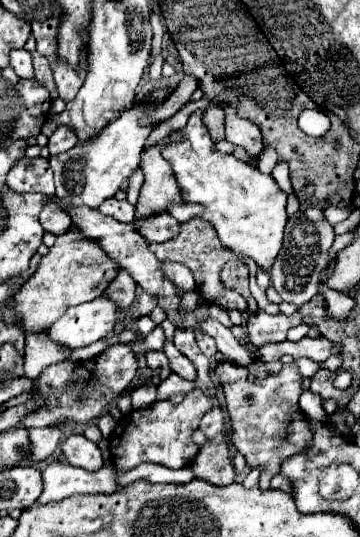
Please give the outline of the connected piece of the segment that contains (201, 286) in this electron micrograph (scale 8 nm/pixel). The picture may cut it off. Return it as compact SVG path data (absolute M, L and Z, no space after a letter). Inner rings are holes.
M196 218L196 220L190 220L186 224L180 224L178 238L168 240L168 242L162 242L162 244L150 244L150 250L154 252L154 256L160 262L166 262L168 260L168 262L180 262L180 264L188 266L192 270L192 274L194 274L196 290L202 292L200 296L208 304L216 304L216 306L220 306L226 312L232 312L232 310L246 312L248 310L246 300L238 292L224 288L224 284L220 282L220 268L222 268L222 264L228 262L228 260L246 258L246 256L236 254L236 252L232 254L232 250L228 250L226 246L222 246L220 240L218 240L218 234L214 230L214 226L210 226L210 222L206 222L204 218Z

